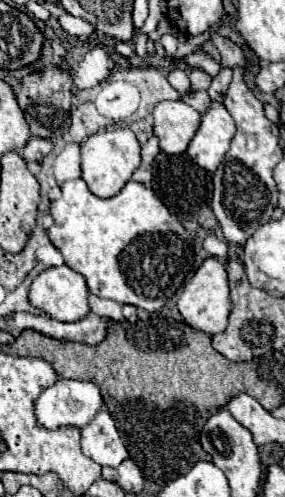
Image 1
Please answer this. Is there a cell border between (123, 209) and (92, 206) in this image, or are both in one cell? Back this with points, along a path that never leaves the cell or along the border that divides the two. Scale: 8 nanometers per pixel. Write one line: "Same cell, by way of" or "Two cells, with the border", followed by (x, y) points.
Same cell, by way of (108, 209)

